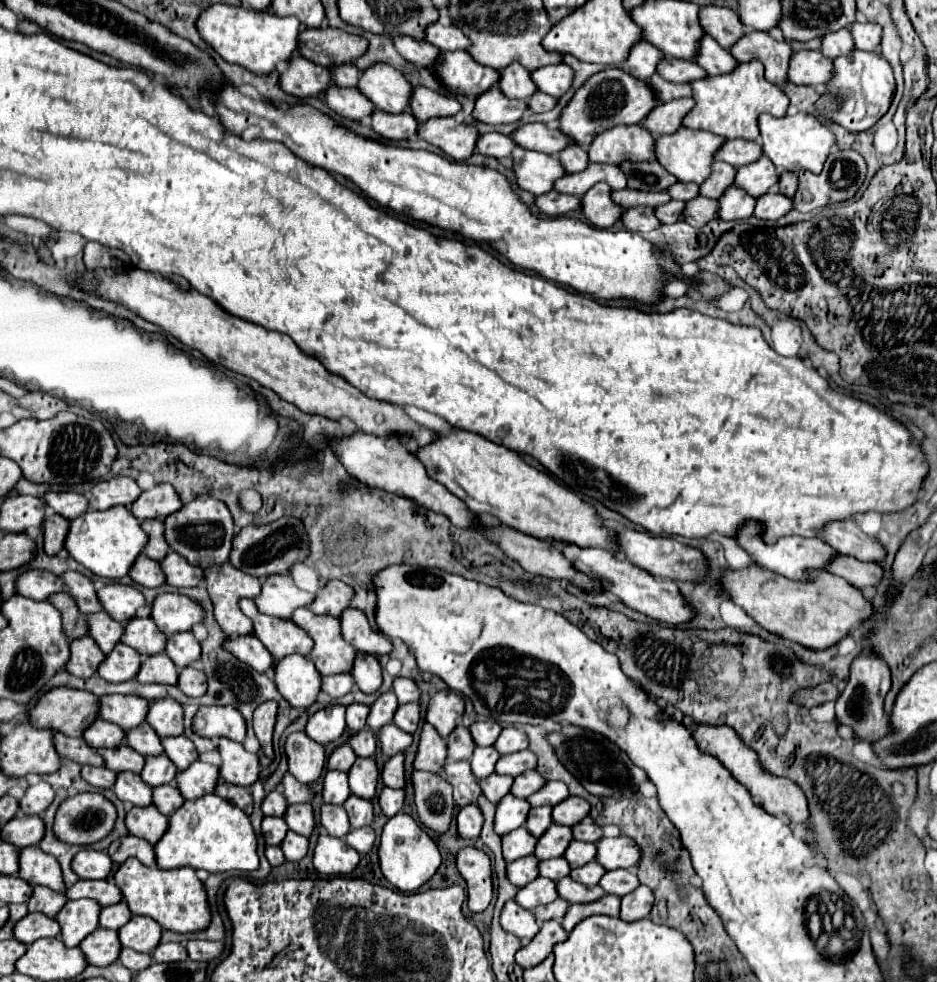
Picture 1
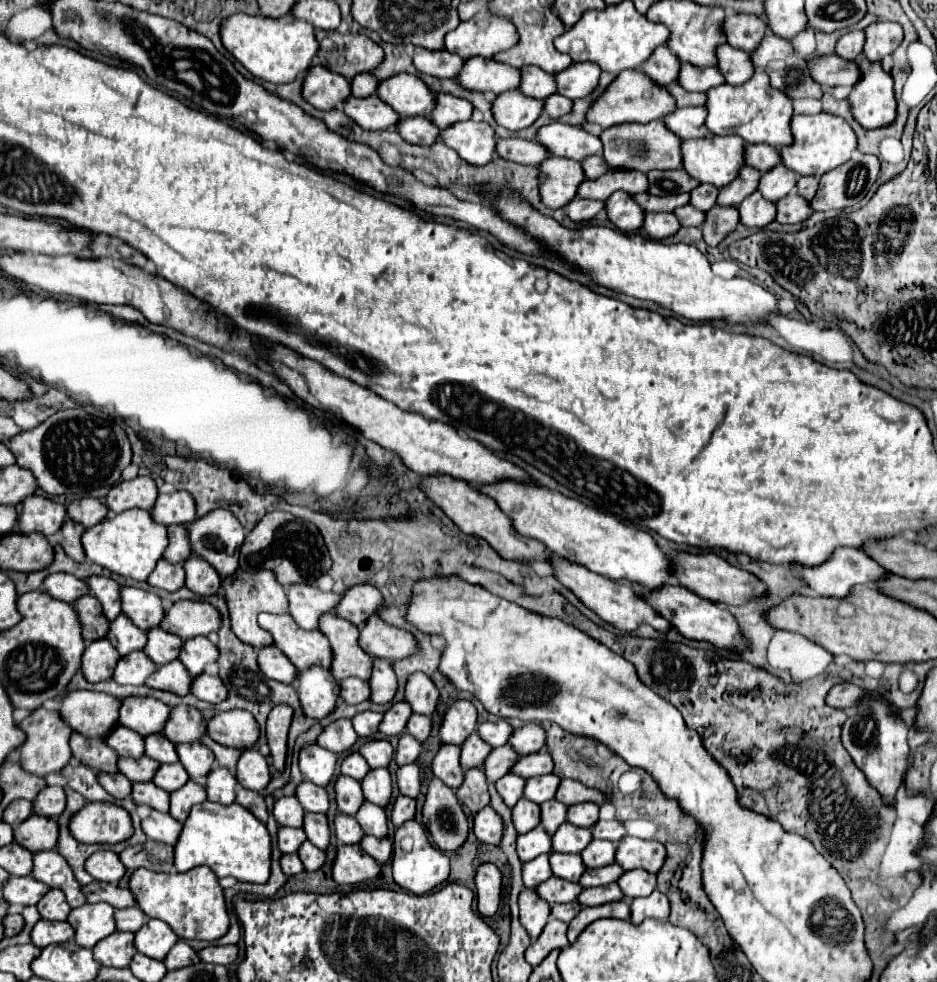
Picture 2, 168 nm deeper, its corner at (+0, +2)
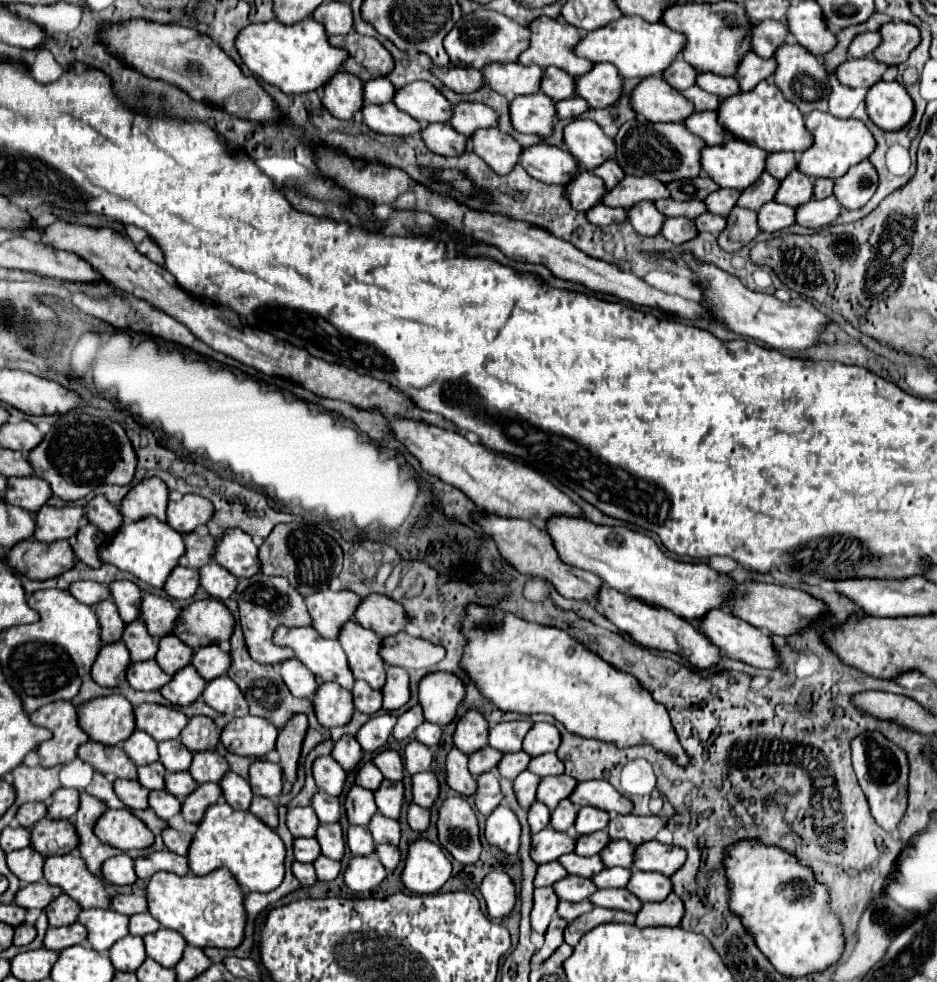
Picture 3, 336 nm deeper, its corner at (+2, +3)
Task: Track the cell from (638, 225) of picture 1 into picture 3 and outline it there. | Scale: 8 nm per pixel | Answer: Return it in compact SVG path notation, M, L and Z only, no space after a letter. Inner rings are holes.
M668 218L662 228L662 236L674 244L684 244L696 238L696 234L698 234L698 228L690 218Z

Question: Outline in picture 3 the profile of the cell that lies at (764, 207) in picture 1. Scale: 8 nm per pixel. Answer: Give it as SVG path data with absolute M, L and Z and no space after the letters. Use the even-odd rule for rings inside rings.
M836 198L810 200L810 204L804 204L796 212L798 212L798 224L800 226L820 230L820 228L832 224L842 214L842 204Z

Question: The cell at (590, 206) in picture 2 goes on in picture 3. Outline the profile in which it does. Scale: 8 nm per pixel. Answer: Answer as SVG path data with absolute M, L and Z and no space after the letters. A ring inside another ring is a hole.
M598 204L598 208L594 208L594 212L586 212L586 216L590 216L592 224L598 226L608 226L608 224L618 224L618 222L626 222L628 220L628 212L624 208L610 208L604 204Z

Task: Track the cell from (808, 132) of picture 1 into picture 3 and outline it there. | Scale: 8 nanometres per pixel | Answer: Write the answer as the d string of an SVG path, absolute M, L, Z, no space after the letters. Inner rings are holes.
M814 110L806 116L806 128L814 136L814 144L800 156L798 168L800 168L800 172L806 172L808 176L818 176L818 178L824 176L824 178L836 180L836 178L844 176L850 166L856 166L858 162L868 160L868 156L876 148L876 140L872 136L872 132L866 128L866 124L862 120L856 120L856 118L840 120L840 118L832 116L830 112Z

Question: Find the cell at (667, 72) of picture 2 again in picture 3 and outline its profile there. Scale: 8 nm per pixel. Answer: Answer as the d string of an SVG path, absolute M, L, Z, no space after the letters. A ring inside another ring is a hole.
M678 58L670 68L668 72L664 74L664 80L674 86L676 90L686 90L690 86L696 84L696 76L698 76L698 70L694 66L690 66L688 62L684 62L682 58Z

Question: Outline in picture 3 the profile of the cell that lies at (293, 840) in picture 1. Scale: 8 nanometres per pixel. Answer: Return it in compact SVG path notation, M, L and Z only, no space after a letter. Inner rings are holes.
M320 856L320 858L314 862L314 868L316 868L318 880L324 880L324 882L336 880L336 876L342 872L342 864L336 862L336 860L330 860L330 858L326 858L326 856Z

